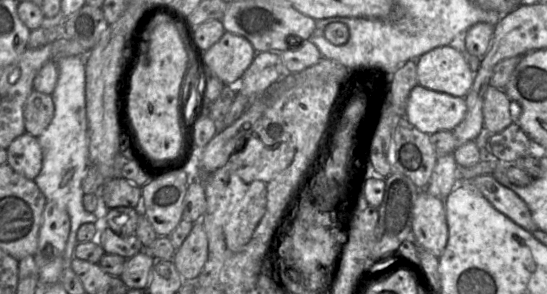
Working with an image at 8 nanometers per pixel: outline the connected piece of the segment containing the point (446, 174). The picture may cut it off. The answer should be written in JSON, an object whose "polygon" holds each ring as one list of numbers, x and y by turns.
{"polygon":[[454,155,439,156,425,190,431,195,445,200,458,184,459,166]]}

